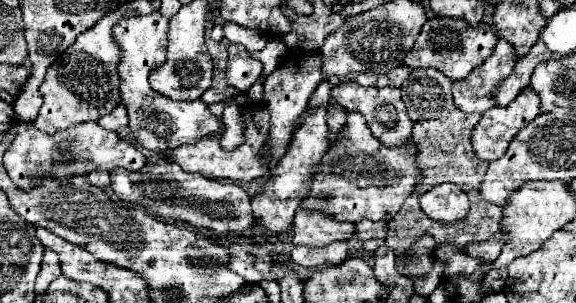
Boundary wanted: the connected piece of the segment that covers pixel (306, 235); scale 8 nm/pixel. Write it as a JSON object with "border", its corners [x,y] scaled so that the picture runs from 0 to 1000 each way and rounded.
{"border":[[[519,690],[509,743],[509,809],[530,815],[564,815],[578,795],[609,789],[616,769],[613,736],[589,736],[554,696]]]}

